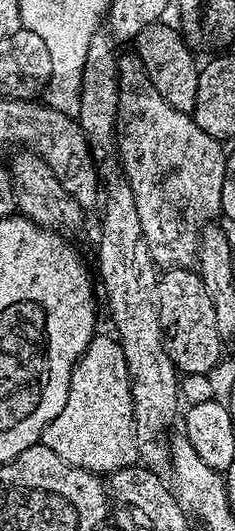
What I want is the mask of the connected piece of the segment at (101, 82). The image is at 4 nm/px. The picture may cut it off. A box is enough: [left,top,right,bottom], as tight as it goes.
[76,30,180,474]

